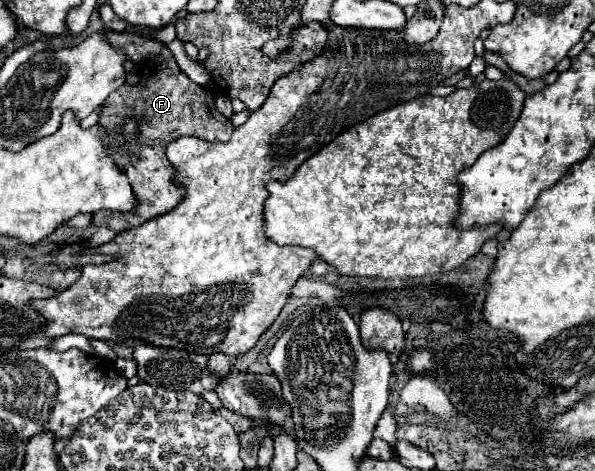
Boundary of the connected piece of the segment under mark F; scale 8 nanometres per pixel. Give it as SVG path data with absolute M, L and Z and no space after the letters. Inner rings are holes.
M166 45L152 59L154 61L148 65L148 75L144 75L136 85L124 83L104 101L100 109L98 125L106 129L106 151L110 153L118 169L130 179L132 191L136 195L136 207L130 213L94 215L92 225L96 227L106 225L112 231L124 231L174 209L182 199L184 189L172 183L174 171L170 161L166 159L166 145L182 135L194 135L212 143L228 141L234 129L230 119L224 119L224 115L216 109L214 95L186 77L186 73L178 67L172 51ZM128 119L134 119L138 123L134 141L124 141L124 135L120 135L122 125Z

